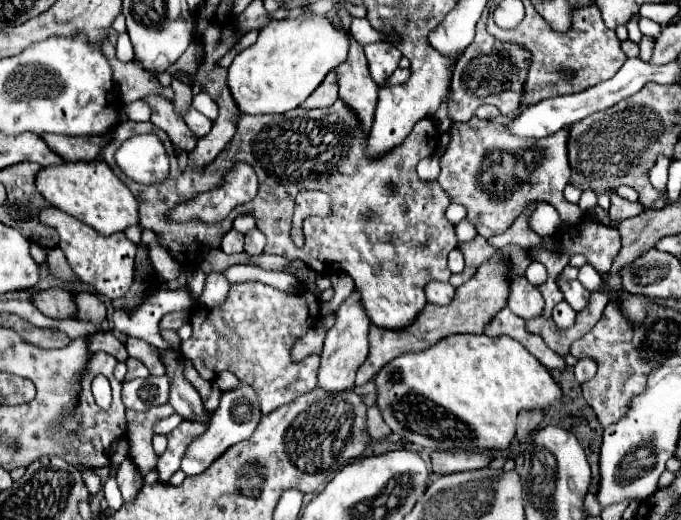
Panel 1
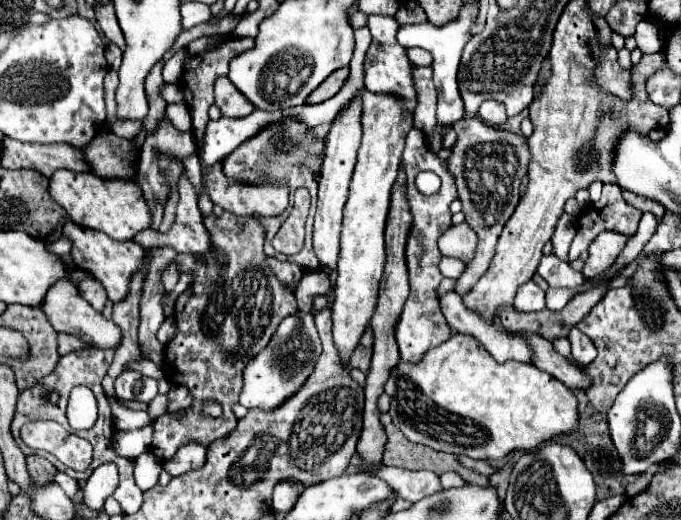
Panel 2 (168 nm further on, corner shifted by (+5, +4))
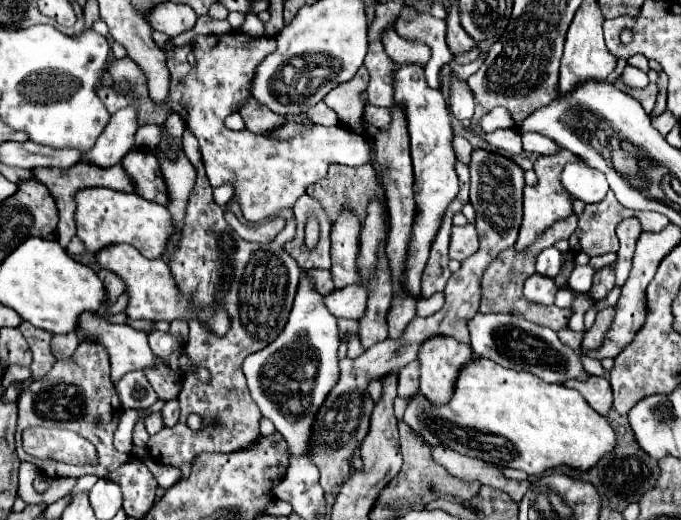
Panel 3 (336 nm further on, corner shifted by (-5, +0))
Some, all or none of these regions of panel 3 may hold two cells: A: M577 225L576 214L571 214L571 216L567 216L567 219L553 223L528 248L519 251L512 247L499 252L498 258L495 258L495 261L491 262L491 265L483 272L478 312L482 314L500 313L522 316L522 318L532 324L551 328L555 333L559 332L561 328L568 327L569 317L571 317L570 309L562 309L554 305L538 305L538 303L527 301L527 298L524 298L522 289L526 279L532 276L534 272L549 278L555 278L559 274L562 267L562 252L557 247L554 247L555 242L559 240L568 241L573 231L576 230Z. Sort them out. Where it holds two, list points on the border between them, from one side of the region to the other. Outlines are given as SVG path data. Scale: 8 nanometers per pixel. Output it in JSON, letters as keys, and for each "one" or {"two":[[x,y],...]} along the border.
{"A":{"two":[[553,247],[544,248],[535,257],[534,266],[536,271]]}}

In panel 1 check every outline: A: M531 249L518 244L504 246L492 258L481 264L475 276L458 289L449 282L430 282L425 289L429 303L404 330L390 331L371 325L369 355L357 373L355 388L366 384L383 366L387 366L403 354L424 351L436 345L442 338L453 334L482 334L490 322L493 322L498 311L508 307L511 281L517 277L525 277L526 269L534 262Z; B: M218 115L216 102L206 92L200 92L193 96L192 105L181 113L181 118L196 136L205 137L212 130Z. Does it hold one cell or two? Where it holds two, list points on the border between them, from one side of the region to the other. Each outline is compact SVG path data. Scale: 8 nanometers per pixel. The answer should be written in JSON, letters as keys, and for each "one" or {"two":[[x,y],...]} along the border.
{"A":{"two":[[457,289],[452,301],[447,305],[428,303]]},"B":{"two":[[190,105],[202,113],[213,121]]}}

